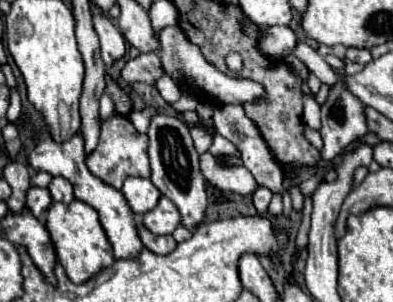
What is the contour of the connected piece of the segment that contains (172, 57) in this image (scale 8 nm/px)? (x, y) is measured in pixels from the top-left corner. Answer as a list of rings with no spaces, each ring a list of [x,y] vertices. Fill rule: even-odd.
[[[176,25],[166,27],[160,33],[160,59],[162,59],[164,71],[178,83],[180,91],[184,91],[184,93],[204,89],[204,93],[208,93],[210,97],[216,97],[216,101],[220,101],[220,103],[256,101],[256,97],[260,97],[260,93],[264,93],[264,89],[260,89],[260,85],[256,85],[256,81],[228,77],[228,75],[212,69],[212,65],[208,65],[208,61],[204,61],[204,55],[200,53],[200,49],[196,49],[196,45],[188,45],[188,41],[184,41],[184,33],[180,33],[180,29],[176,29]],[[180,77],[192,77],[192,89],[188,89],[188,85],[180,85]]]

